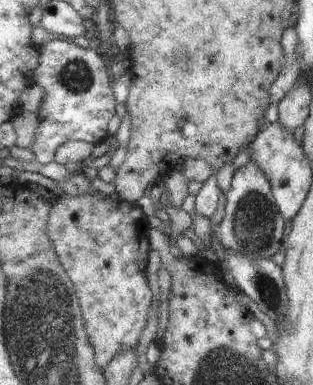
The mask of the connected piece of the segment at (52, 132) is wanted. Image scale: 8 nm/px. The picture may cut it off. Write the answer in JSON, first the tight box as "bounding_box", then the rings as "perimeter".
{"bounding_box":[32,37,118,165],"perimeter":[[[59,37],[40,48],[42,55],[34,80],[46,91],[46,97],[38,113],[40,129],[32,150],[39,162],[46,165],[56,161],[58,149],[68,141],[80,140],[93,144],[105,141],[110,136],[108,127],[116,115],[118,101],[115,78],[96,45],[85,49],[73,40]]]}

